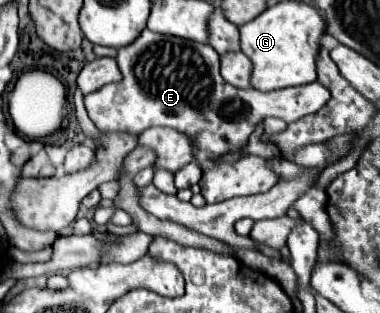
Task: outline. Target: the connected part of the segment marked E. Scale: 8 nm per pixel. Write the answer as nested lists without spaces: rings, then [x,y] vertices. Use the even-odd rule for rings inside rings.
[[[144,29],[142,35],[134,39],[134,43],[122,47],[116,61],[122,71],[122,81],[106,85],[84,97],[84,105],[92,123],[100,131],[128,131],[132,135],[140,135],[148,127],[172,127],[192,137],[194,159],[198,165],[246,143],[258,121],[266,117],[278,117],[286,123],[294,123],[304,115],[320,111],[330,99],[330,91],[318,81],[268,93],[256,89],[238,89],[222,79],[218,53],[208,43],[194,43],[188,39],[178,39],[174,35],[154,33],[150,29]]]

